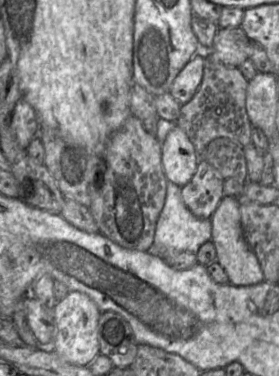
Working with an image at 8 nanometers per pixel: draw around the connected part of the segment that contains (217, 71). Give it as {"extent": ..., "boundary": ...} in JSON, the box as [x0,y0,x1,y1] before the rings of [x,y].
{"extent":[175,53,252,157],"boundary":[[[205,53],[201,84],[192,99],[181,106],[175,122],[187,134],[198,157],[212,140],[219,137],[237,142],[243,148],[252,143],[252,124],[246,110],[247,86],[248,80],[237,67],[224,65],[211,53]]]}

